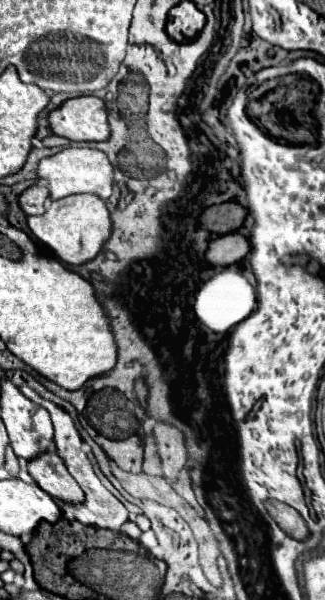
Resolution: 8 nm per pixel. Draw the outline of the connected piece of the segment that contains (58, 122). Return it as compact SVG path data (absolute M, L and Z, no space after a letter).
M75 97L63 101L47 115L55 135L71 141L105 141L109 139L107 107L99 97Z

